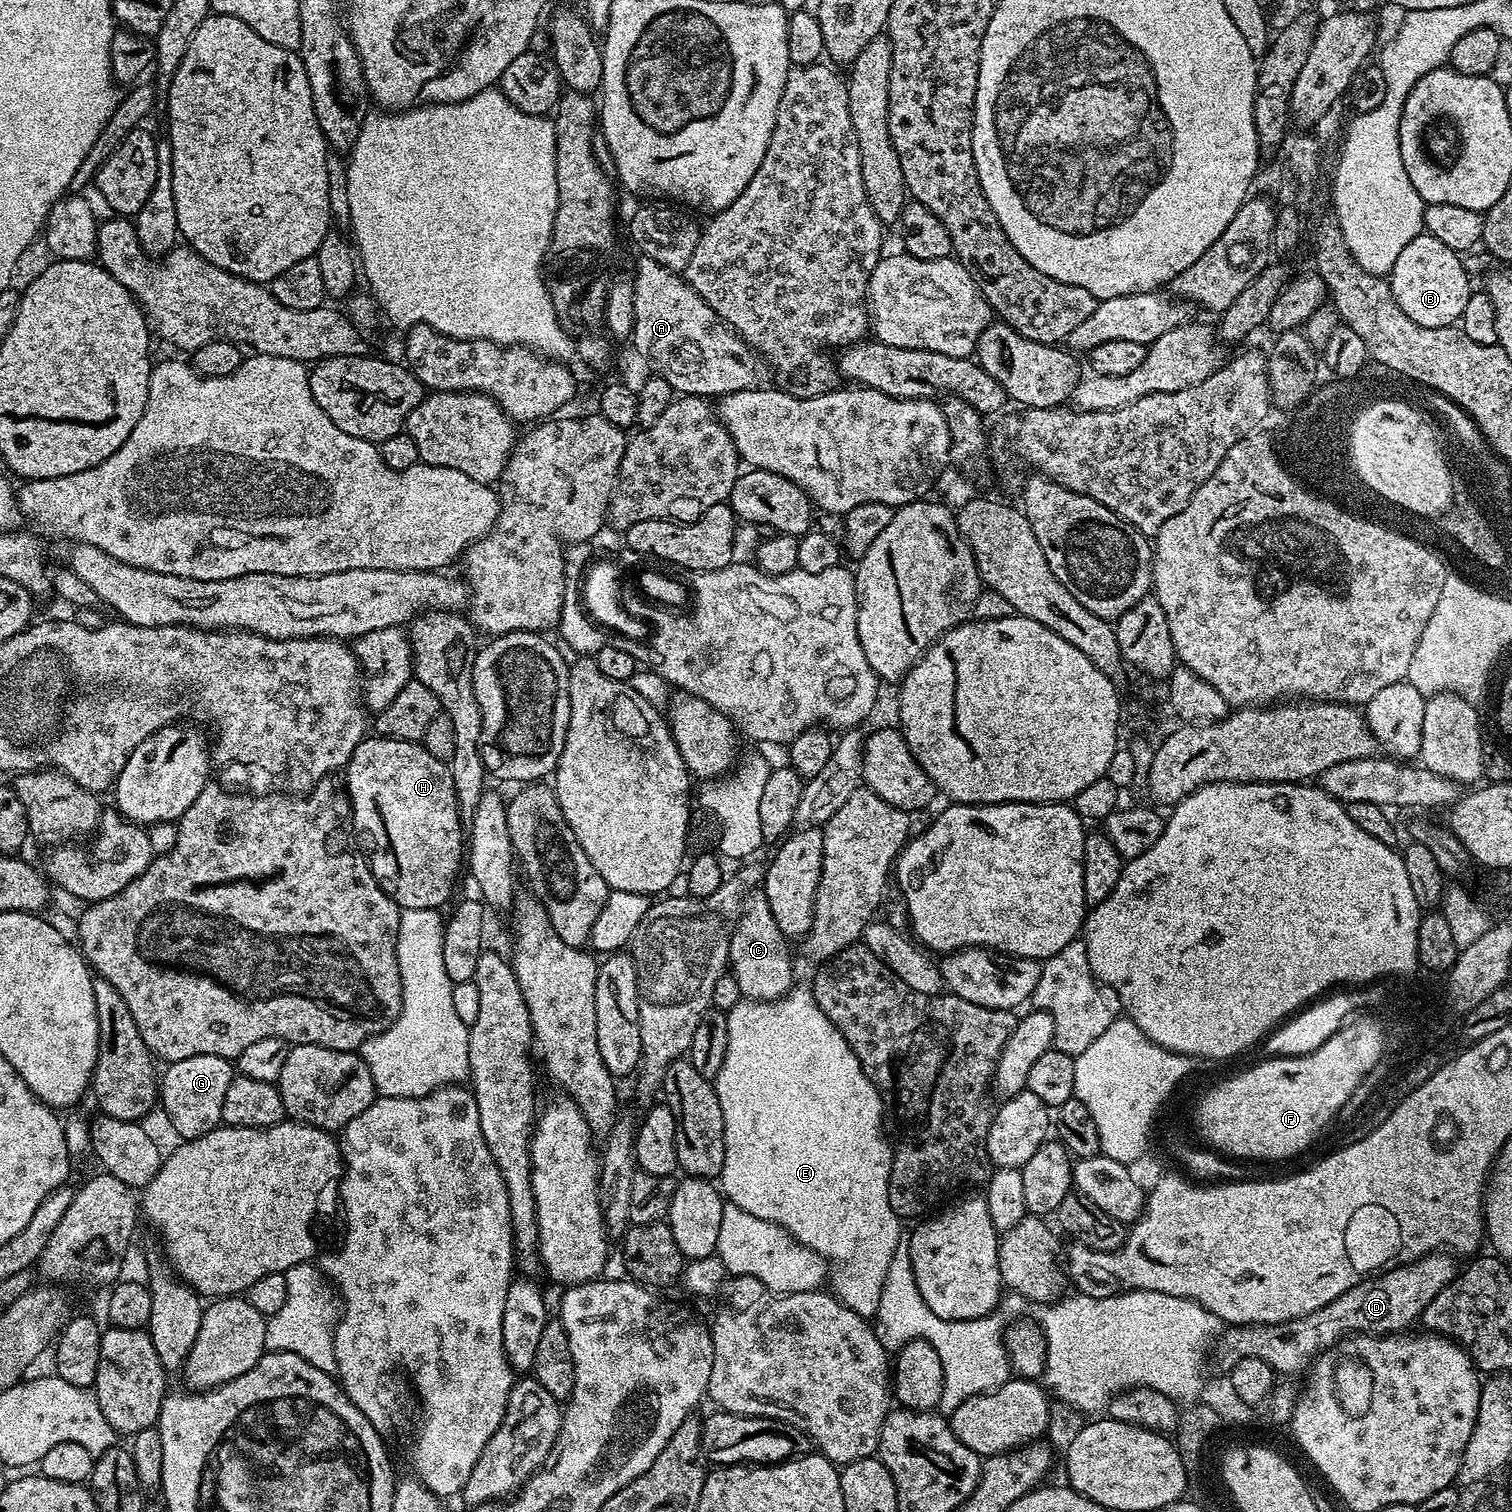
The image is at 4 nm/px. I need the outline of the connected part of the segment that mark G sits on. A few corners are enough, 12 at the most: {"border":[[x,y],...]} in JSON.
{"border":[[229,1057],[171,1061],[159,1103],[183,1141],[221,1127]]}

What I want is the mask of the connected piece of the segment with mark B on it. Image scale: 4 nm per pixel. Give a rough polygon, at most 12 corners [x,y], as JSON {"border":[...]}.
{"border":[[1422,234],[1398,254],[1392,293],[1427,328],[1459,321],[1474,288],[1461,253]]}

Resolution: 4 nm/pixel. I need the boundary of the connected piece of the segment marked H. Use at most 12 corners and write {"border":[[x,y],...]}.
{"border":[[369,735],[346,765],[400,858],[400,909],[452,896],[466,832],[451,767]]}

